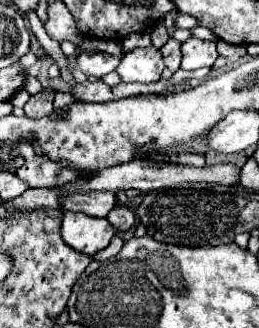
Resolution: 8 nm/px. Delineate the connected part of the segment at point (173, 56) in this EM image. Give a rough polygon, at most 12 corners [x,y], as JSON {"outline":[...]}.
{"outline":[[170,39],[162,49],[170,71],[180,69],[180,43]]}

